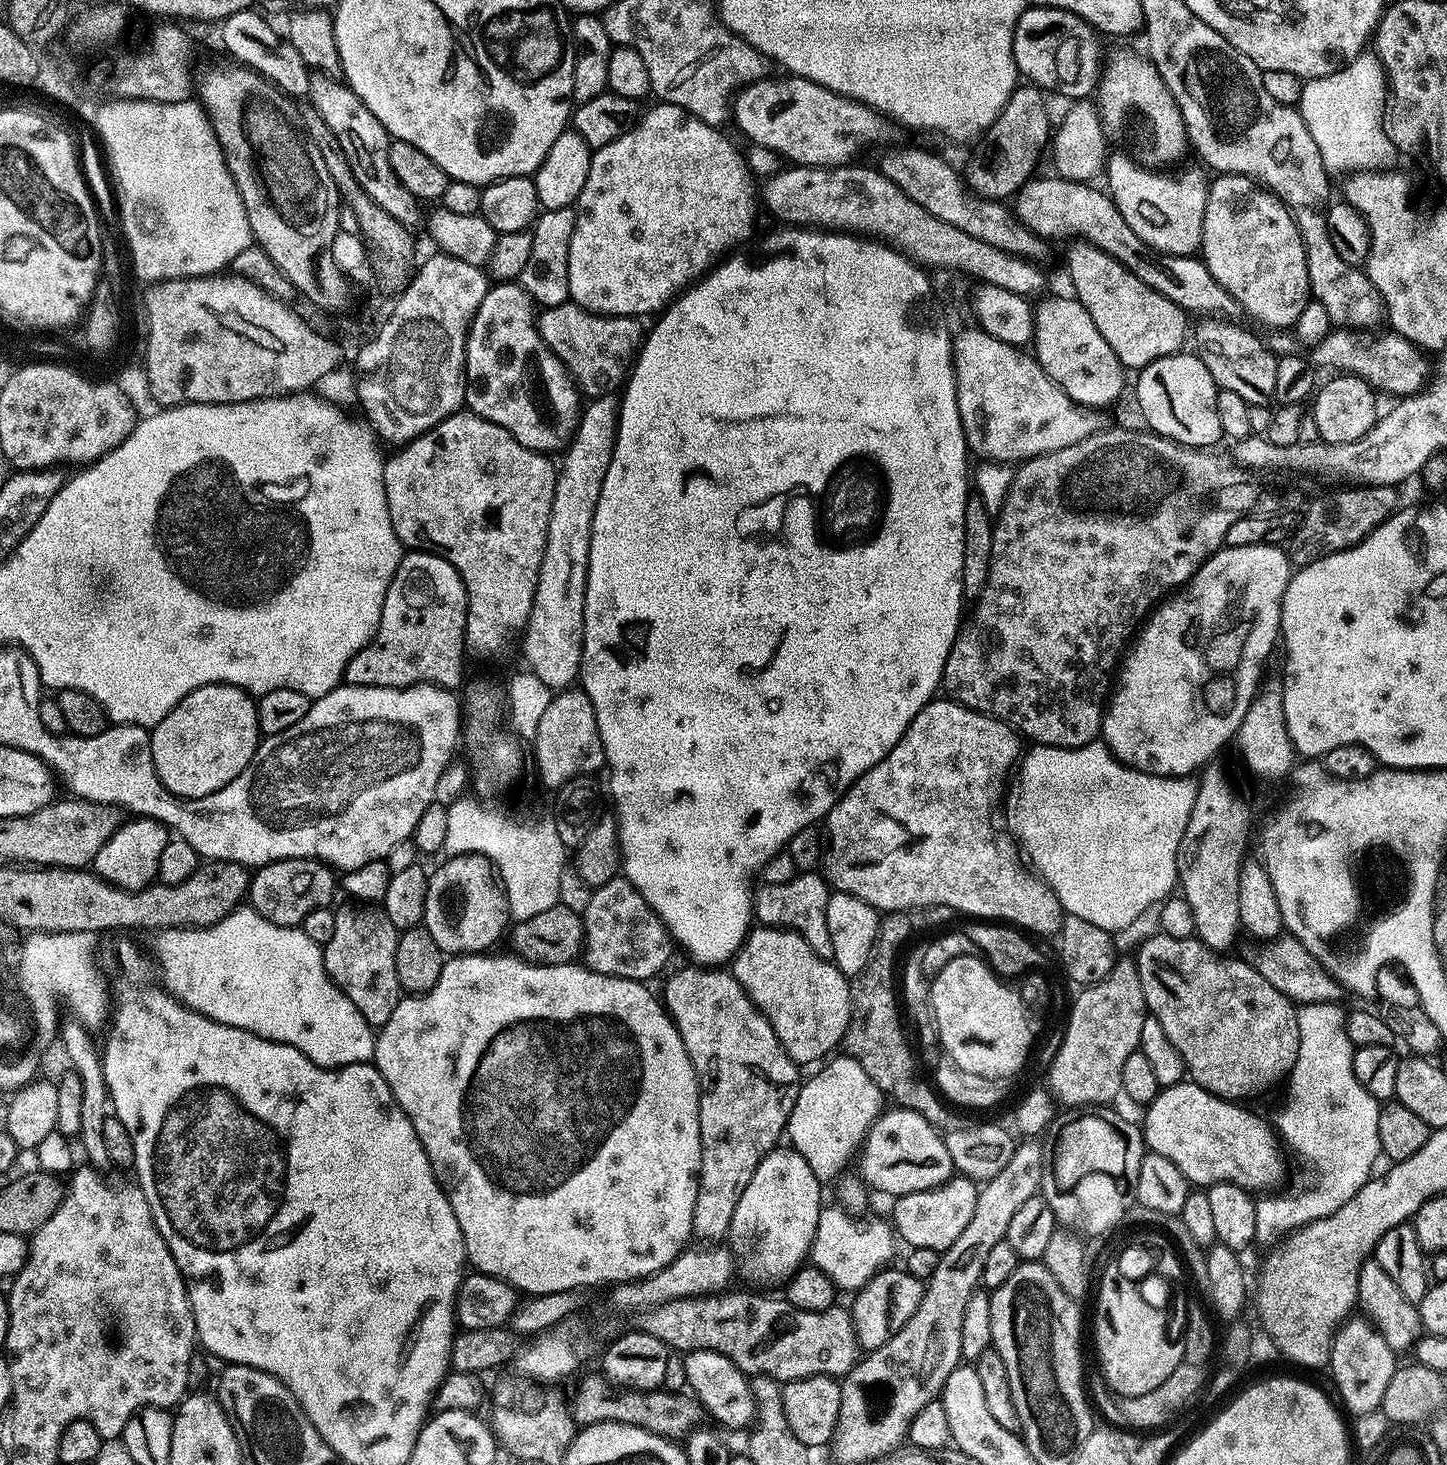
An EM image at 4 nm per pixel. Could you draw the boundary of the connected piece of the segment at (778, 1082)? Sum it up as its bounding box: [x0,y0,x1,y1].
[662,967,802,1242]

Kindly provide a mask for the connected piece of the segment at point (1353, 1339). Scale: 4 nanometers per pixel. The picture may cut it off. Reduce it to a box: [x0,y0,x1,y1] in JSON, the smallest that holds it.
[1328,1318,1397,1414]

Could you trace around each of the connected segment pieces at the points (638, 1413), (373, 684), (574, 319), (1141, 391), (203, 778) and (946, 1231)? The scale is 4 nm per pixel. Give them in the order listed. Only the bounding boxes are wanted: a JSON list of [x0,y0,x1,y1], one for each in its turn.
[[570,1374,702,1442],[343,551,468,690],[538,302,646,398],[1136,350,1224,450],[151,684,262,800],[890,1174,977,1252]]

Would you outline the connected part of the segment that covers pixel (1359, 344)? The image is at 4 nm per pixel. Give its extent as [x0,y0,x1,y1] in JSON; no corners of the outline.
[1314,330,1430,397]

